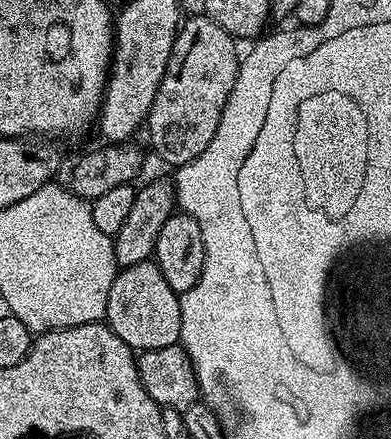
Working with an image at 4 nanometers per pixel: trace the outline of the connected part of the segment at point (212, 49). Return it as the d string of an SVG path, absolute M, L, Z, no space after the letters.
M187 16L183 20L164 79L160 79L156 99L152 99L150 114L144 122L155 155L171 167L196 159L196 155L212 143L212 135L216 135L216 127L220 127L220 115L224 115L228 95L232 95L236 83L240 52L234 45L237 45L235 38L208 16Z

